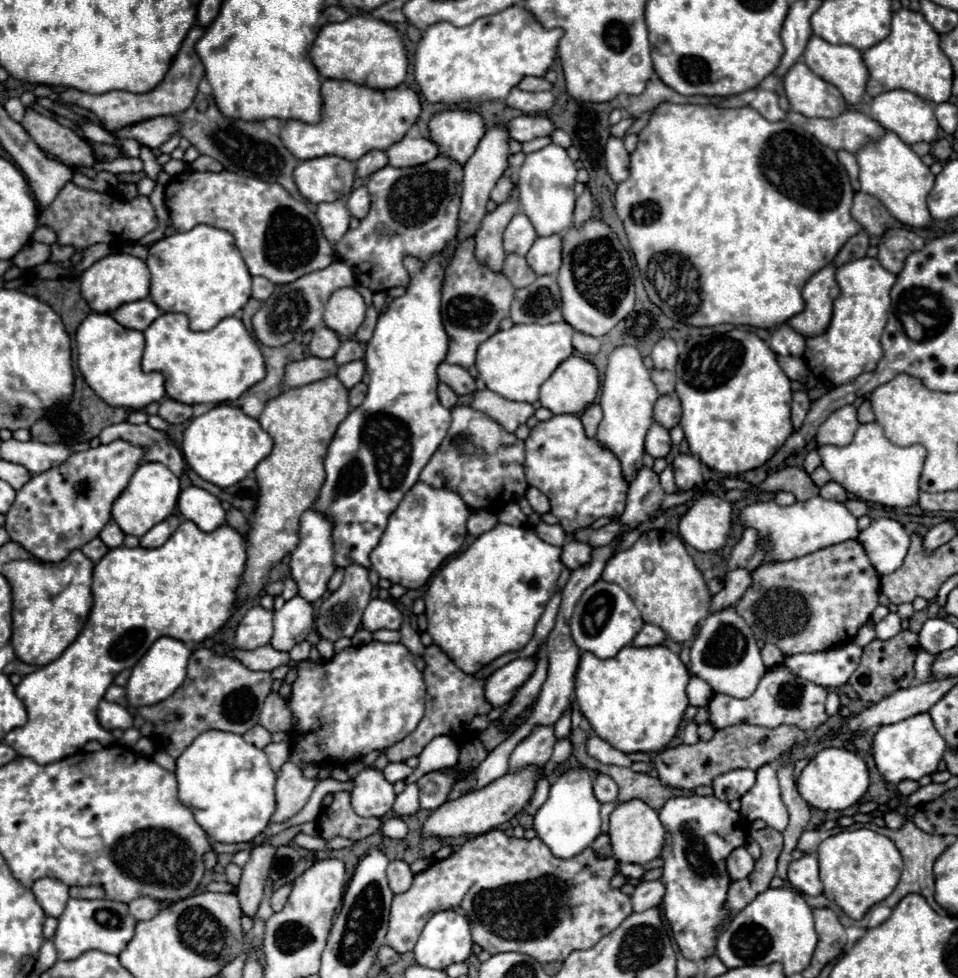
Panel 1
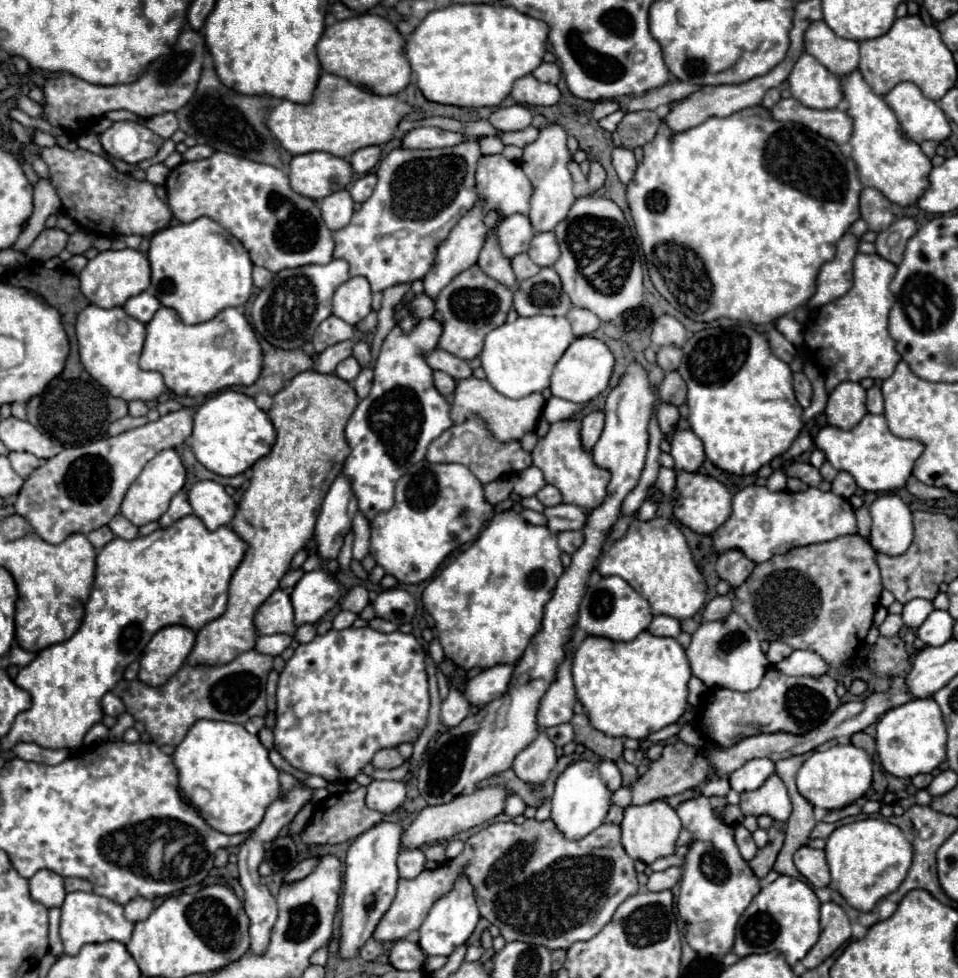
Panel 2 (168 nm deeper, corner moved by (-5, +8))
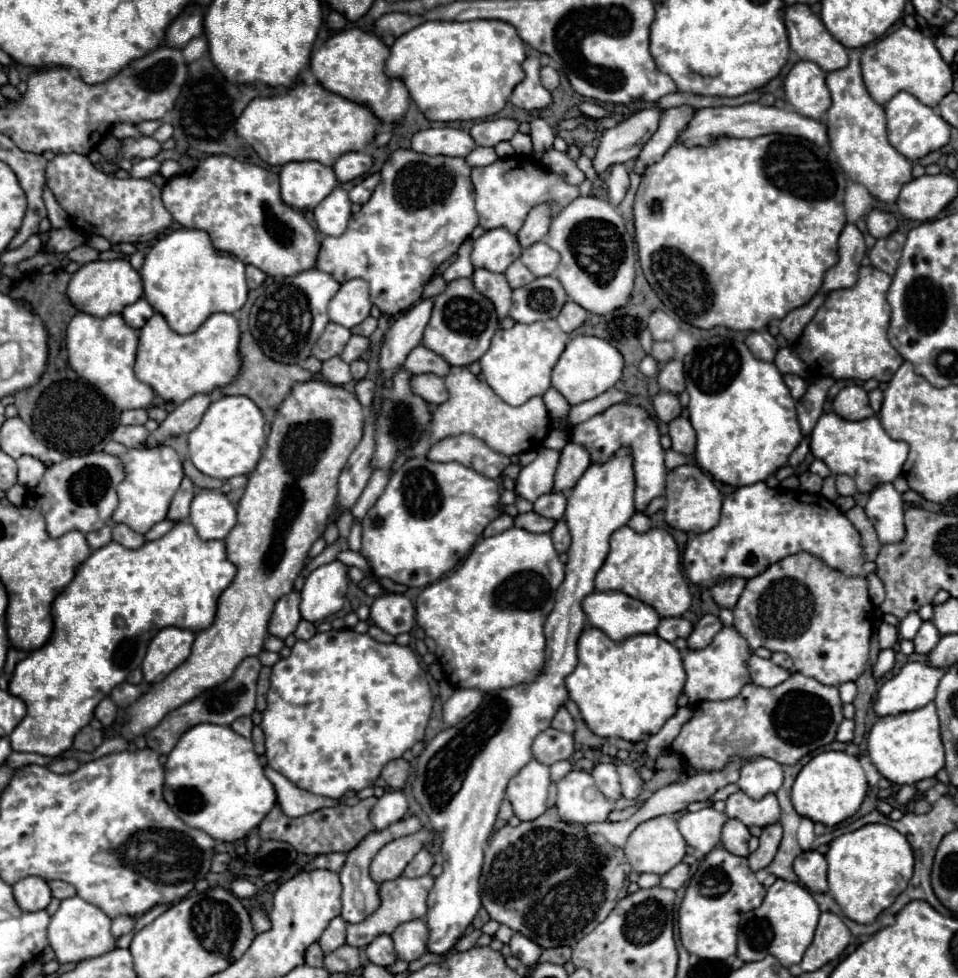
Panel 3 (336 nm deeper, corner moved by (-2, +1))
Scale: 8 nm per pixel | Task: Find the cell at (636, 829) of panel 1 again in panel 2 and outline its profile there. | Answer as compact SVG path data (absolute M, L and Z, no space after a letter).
M653 800L643 806L627 806L621 822L621 844L633 860L645 864L655 862L661 856L671 856L675 852L675 842L681 832L681 820L677 812L665 800Z

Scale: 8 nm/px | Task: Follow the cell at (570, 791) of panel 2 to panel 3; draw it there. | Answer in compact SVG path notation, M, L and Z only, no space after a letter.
M570 771L558 785L556 809L566 823L606 821L612 803L596 789L594 779L586 771Z

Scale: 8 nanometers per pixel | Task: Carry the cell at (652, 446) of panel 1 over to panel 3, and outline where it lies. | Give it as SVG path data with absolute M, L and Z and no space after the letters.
M660 391L654 397L654 413L656 419L662 423L670 423L670 419L676 419L680 415L682 407L680 407L680 399L678 395L670 393L670 391Z

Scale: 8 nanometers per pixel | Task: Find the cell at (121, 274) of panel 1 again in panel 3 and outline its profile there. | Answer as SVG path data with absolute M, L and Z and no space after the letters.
M98 259L98 261L82 265L72 275L66 293L78 311L94 315L94 317L106 317L112 313L120 313L126 305L136 303L142 297L142 279L138 271L134 271L126 259L114 259L114 261Z

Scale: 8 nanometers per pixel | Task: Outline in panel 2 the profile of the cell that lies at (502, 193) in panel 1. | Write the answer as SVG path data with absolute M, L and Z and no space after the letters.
M503 154L495 156L481 156L477 166L477 192L485 200L485 212L497 210L499 216L511 214L527 214L529 212L529 198L531 198L531 184L523 174L521 166L507 160Z

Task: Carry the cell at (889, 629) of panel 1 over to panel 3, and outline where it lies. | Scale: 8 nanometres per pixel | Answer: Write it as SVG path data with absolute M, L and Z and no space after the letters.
M880 623L878 637L880 637L880 649L894 647L898 643L898 629L892 627L892 625L888 625L888 623Z

